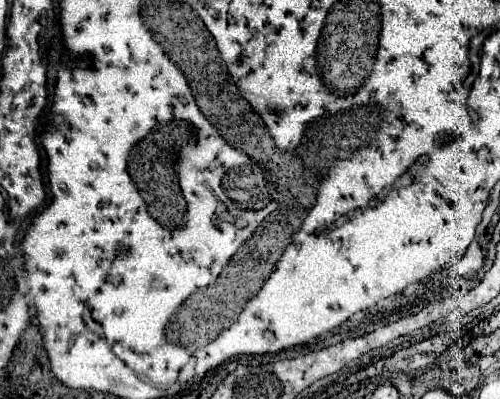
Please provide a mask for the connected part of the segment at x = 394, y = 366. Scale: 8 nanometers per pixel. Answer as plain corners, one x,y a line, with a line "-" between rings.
438,335
438,337
424,339
384,359
384,369
390,373
412,373
416,369
424,369
434,363
434,354
442,355
452,343
454,339
450,335

